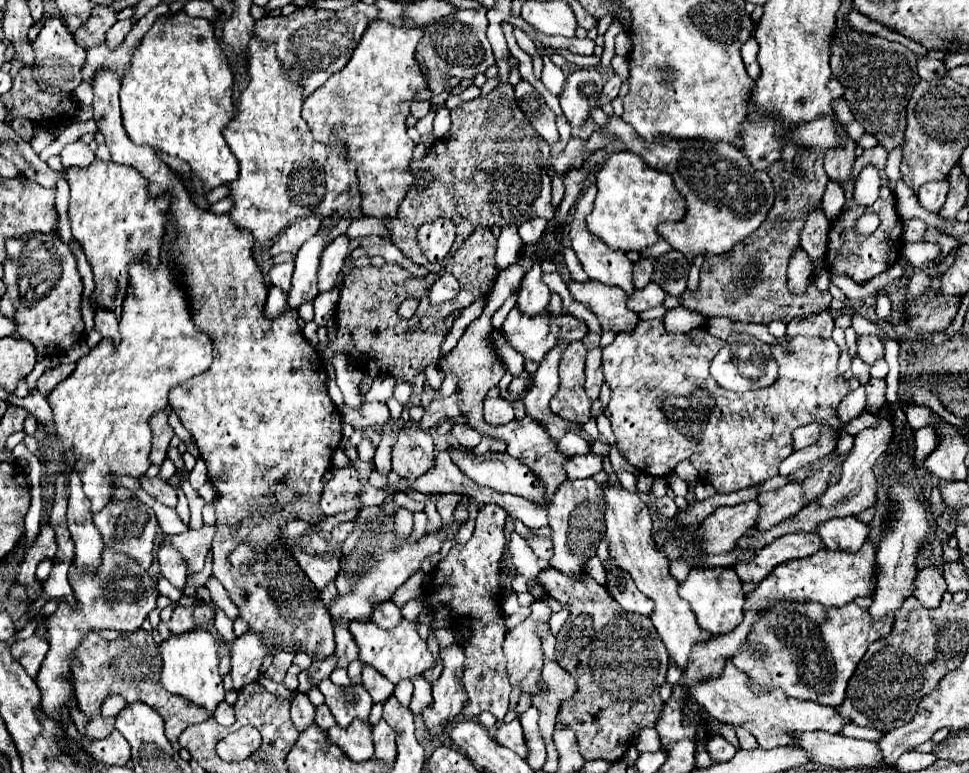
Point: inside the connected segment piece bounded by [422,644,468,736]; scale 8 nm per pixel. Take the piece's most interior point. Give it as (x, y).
(450, 697)

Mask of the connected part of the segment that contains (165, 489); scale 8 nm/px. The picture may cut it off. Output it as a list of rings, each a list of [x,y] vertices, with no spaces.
[[[142,476],[140,482],[142,482],[142,488],[144,488],[150,496],[154,496],[158,502],[162,502],[164,506],[176,508],[178,494],[176,494],[176,490],[174,490],[168,482],[160,480],[158,476],[156,476],[156,478],[146,478],[146,476]]]

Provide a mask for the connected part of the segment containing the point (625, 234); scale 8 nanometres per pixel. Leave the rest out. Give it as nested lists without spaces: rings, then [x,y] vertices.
[[[616,152],[612,154],[604,166],[596,174],[598,196],[594,202],[594,210],[588,214],[588,230],[602,238],[614,250],[644,250],[660,240],[656,234],[656,226],[662,222],[678,222],[684,218],[684,198],[680,198],[678,190],[670,174],[652,170],[642,158],[632,152]]]

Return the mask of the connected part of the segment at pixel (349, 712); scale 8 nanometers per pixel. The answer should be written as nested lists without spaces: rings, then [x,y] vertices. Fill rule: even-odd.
[[[324,680],[324,682],[320,682],[318,688],[326,696],[326,706],[330,708],[338,726],[346,728],[354,718],[368,722],[372,700],[368,698],[368,692],[364,690],[364,686],[342,688],[342,686],[332,684],[330,680]]]

